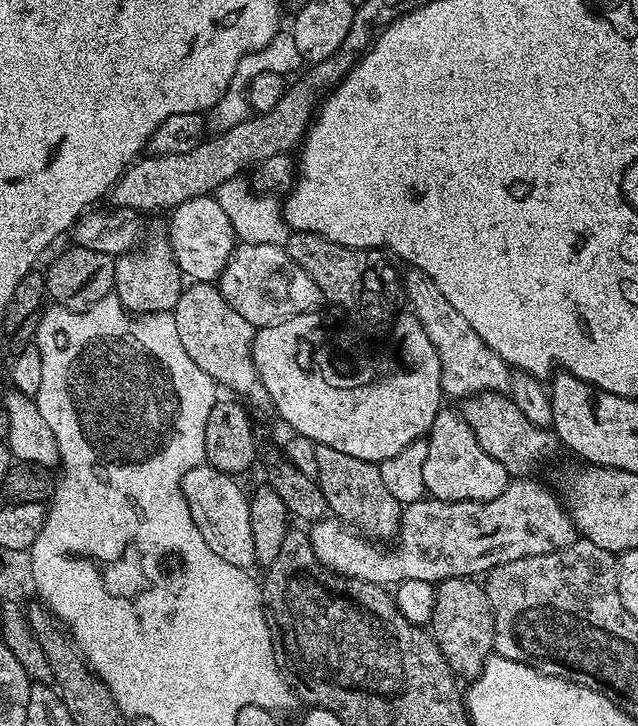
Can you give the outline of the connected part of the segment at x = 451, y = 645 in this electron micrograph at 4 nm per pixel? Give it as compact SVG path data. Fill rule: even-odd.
M466 576L439 581L435 585L432 598L430 635L457 677L479 676L485 662L494 652L494 618L487 587L479 579Z

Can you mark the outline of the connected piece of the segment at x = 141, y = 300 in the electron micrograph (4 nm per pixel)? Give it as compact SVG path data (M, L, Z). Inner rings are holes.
M167 235L152 236L139 245L138 250L115 257L114 295L122 302L122 306L133 314L149 312L172 312L178 298L186 287L185 277L176 265L172 247L168 245Z

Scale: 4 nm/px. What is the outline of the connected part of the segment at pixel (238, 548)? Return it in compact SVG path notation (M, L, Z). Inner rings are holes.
M207 462L186 470L182 478L182 494L190 506L190 514L206 538L206 546L214 550L230 566L251 569L256 564L254 530L250 530L250 496L240 489L241 481Z

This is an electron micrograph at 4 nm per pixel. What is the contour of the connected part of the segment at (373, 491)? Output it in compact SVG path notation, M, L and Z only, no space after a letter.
M321 444L316 445L316 457L318 474L314 479L326 498L329 513L373 542L391 541L400 530L402 505L382 482L380 465L353 458L351 454L342 454L342 450L334 450L334 446Z

